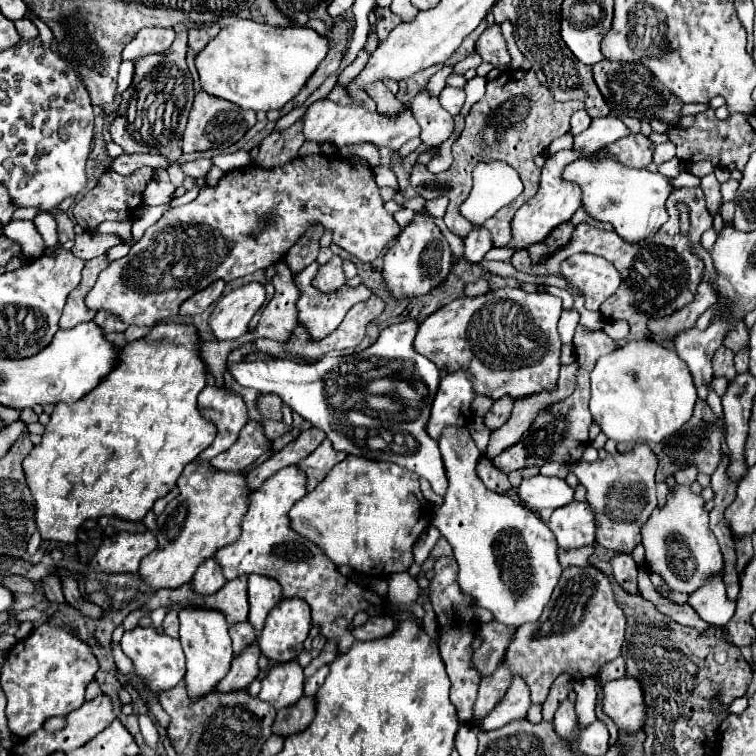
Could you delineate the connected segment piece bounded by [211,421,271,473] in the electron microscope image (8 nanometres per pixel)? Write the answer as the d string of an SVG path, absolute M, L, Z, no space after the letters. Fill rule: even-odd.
M251 421L239 431L239 439L235 441L235 445L229 451L211 459L211 465L217 471L245 471L249 469L249 465L253 465L253 461L257 461L257 457L267 451L271 451L271 445L263 433L263 425Z

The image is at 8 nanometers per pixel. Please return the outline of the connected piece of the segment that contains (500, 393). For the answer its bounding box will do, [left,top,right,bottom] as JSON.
[413,289,561,401]

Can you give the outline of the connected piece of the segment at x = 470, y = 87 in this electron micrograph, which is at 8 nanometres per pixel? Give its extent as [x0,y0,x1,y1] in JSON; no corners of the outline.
[459,77,485,115]

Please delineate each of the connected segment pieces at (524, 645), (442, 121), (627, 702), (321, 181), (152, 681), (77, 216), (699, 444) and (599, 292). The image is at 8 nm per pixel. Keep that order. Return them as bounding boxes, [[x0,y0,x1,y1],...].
[[473,565,625,725],[409,89,453,147],[603,677,645,733],[85,153,401,327],[121,627,185,697],[73,167,153,231],[655,401,723,481],[561,254,621,311]]

